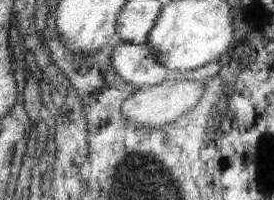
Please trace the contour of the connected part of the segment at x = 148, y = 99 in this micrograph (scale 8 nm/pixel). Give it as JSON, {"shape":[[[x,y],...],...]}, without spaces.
{"shape":[[[187,78],[174,81],[166,79],[164,82],[160,82],[160,85],[143,85],[135,94],[132,94],[132,97],[128,97],[122,103],[121,116],[136,126],[156,129],[168,122],[176,121],[177,118],[196,107],[202,91],[204,91],[202,81],[188,80]]]}

